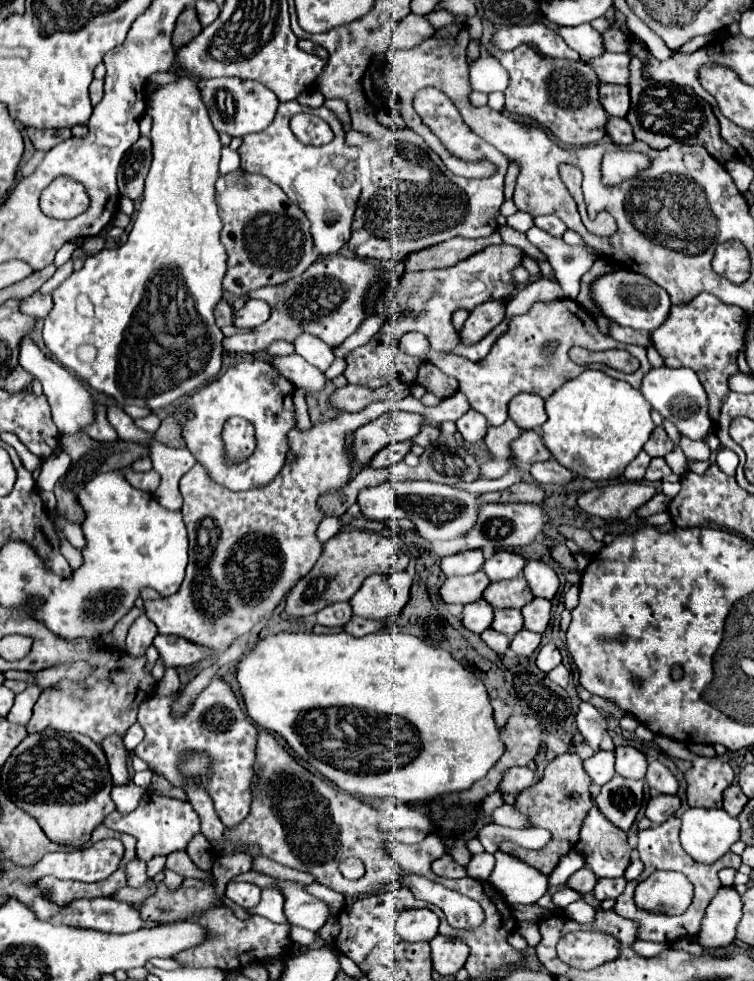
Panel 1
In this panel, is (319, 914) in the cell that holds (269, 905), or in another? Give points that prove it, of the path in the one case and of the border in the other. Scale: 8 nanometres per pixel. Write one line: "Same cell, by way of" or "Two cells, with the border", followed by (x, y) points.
Two cells, with the border (264, 890), (266, 888), (279, 889), (283, 896), (283, 913), (284, 916), (286, 916), (287, 921), (289, 923)

